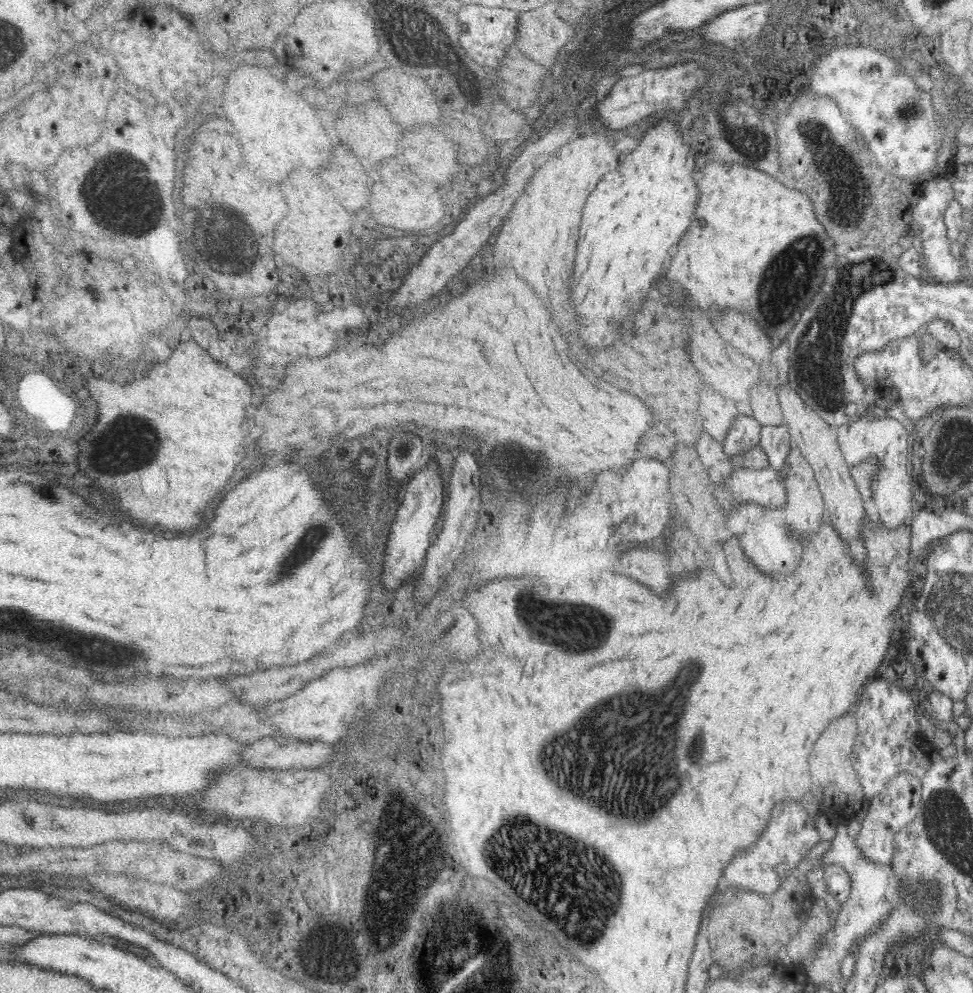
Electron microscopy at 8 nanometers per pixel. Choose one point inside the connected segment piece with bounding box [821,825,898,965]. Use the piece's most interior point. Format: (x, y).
(874, 892)

